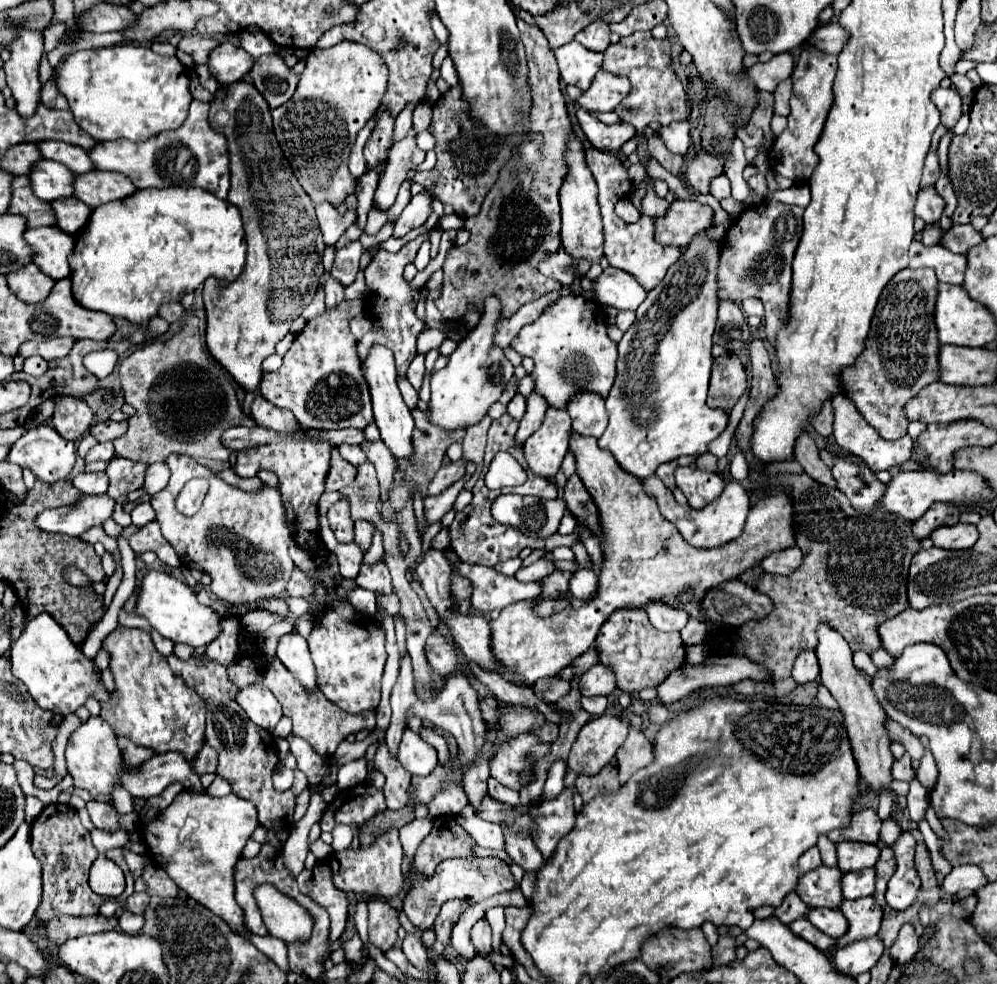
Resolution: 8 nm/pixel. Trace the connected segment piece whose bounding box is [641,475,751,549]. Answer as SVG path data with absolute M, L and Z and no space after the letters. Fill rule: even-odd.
M651 475L651 479L643 479L643 489L647 491L647 495L657 499L659 511L661 515L671 521L677 531L681 533L681 537L697 547L697 549L713 549L713 547L723 547L725 543L733 541L735 537L741 535L743 531L750 506L750 499L745 488L737 481L730 481L726 484L723 493L714 501L709 503L705 509L693 509L689 505L679 505L671 493L671 489L667 489L663 485L663 481L657 475Z

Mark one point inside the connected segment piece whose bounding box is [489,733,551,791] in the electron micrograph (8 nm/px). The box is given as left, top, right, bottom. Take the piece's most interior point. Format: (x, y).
(509, 760)

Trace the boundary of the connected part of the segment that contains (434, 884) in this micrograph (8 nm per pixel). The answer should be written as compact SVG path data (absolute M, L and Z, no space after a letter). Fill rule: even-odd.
M487 857L487 859L447 859L439 863L437 871L431 877L425 877L417 881L409 893L403 899L403 911L411 919L413 925L417 925L421 931L431 929L433 921L441 909L441 905L449 899L467 899L467 901L481 901L487 899L495 893L509 891L509 883L513 881L513 875L509 871L509 865L497 857Z

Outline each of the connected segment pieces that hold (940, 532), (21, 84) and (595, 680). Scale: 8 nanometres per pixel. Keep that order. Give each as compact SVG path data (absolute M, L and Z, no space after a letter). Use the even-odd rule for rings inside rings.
M957 523L953 527L937 527L931 533L931 539L935 547L941 547L941 549L969 549L979 539L979 533L975 525Z
M27 27L19 29L19 35L9 43L9 61L5 63L7 85L17 99L17 113L29 117L39 105L39 61L43 55L43 33Z
M597 663L585 675L581 675L581 695L595 697L595 695L609 695L615 689L615 675L609 667Z

